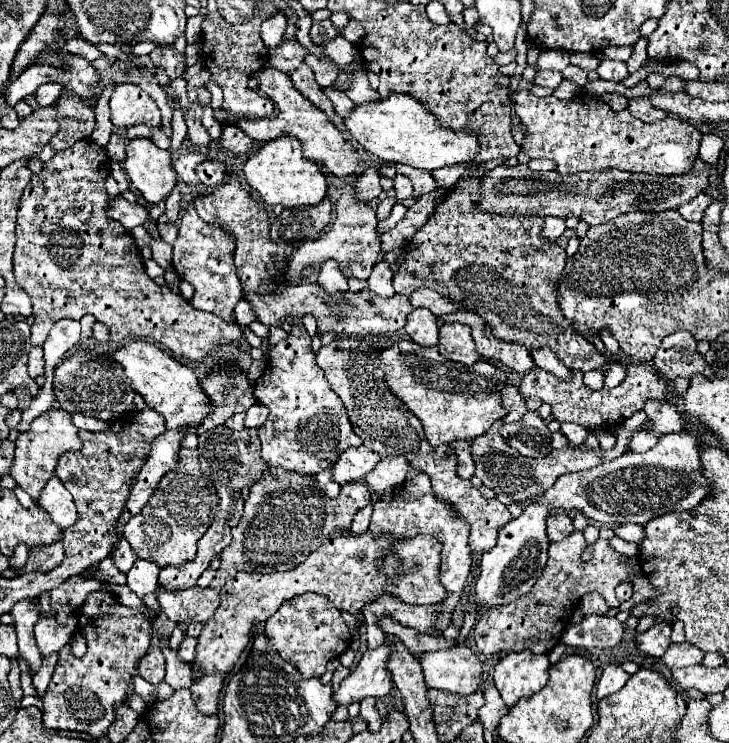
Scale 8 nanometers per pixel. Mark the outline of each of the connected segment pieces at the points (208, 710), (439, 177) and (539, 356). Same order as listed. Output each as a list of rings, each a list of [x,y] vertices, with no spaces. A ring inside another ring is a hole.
[[[206,675],[190,687],[192,699],[202,713],[214,715],[218,711],[218,697],[222,691],[222,681],[224,681],[224,675]]]
[[[456,165],[456,167],[448,167],[448,169],[440,169],[434,171],[432,177],[436,179],[438,189],[452,189],[454,183],[460,179],[460,175],[464,173],[464,169],[468,169],[470,165]]]
[[[540,347],[540,349],[530,349],[530,355],[532,355],[532,359],[534,359],[534,363],[538,365],[538,367],[542,367],[542,369],[546,369],[546,371],[550,371],[550,373],[556,373],[556,377],[558,379],[568,379],[570,375],[568,375],[568,367],[556,357],[556,353],[552,351],[552,349],[548,349],[548,347]]]

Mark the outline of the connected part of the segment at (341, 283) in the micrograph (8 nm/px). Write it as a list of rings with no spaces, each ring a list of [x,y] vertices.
[[[334,261],[324,263],[322,271],[320,271],[320,277],[318,277],[318,285],[324,287],[324,291],[330,291],[330,293],[344,293],[348,289],[348,283],[342,277],[342,273],[338,273],[338,271],[340,269]]]

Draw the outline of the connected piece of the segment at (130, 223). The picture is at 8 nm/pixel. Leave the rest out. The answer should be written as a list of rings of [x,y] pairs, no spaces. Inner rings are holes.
[[[116,197],[108,209],[108,215],[120,221],[126,229],[132,229],[136,225],[144,225],[148,219],[148,209],[144,209],[140,203],[128,203],[122,197]]]

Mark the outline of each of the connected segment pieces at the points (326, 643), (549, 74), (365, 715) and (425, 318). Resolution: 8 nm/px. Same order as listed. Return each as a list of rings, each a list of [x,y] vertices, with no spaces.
[[[304,593],[284,601],[280,609],[266,621],[264,635],[272,643],[274,651],[284,661],[292,663],[304,675],[304,679],[320,677],[326,671],[326,663],[340,657],[352,641],[340,611],[330,603],[328,597],[318,593]]]
[[[538,71],[534,81],[534,85],[542,85],[542,87],[550,87],[550,89],[556,89],[560,83],[562,83],[562,73],[558,71]]]
[[[368,697],[360,701],[360,719],[364,719],[370,727],[378,727],[380,725],[380,715],[376,711],[376,699]]]
[[[414,309],[408,315],[408,323],[404,329],[408,337],[422,347],[438,345],[438,323],[428,309]]]

